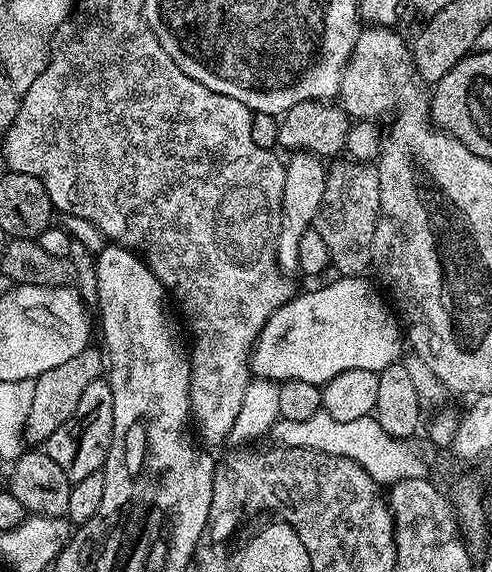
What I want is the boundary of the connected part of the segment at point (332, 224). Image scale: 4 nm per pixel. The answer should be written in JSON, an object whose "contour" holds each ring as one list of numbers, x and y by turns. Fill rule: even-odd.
{"contour":[[346,161,344,165,336,165,329,170,325,178,323,201,320,211,313,221,313,228,318,231,325,242,330,257,330,264,339,276,363,276,372,264,374,231,380,214,381,191,378,183,377,169,373,164]]}

